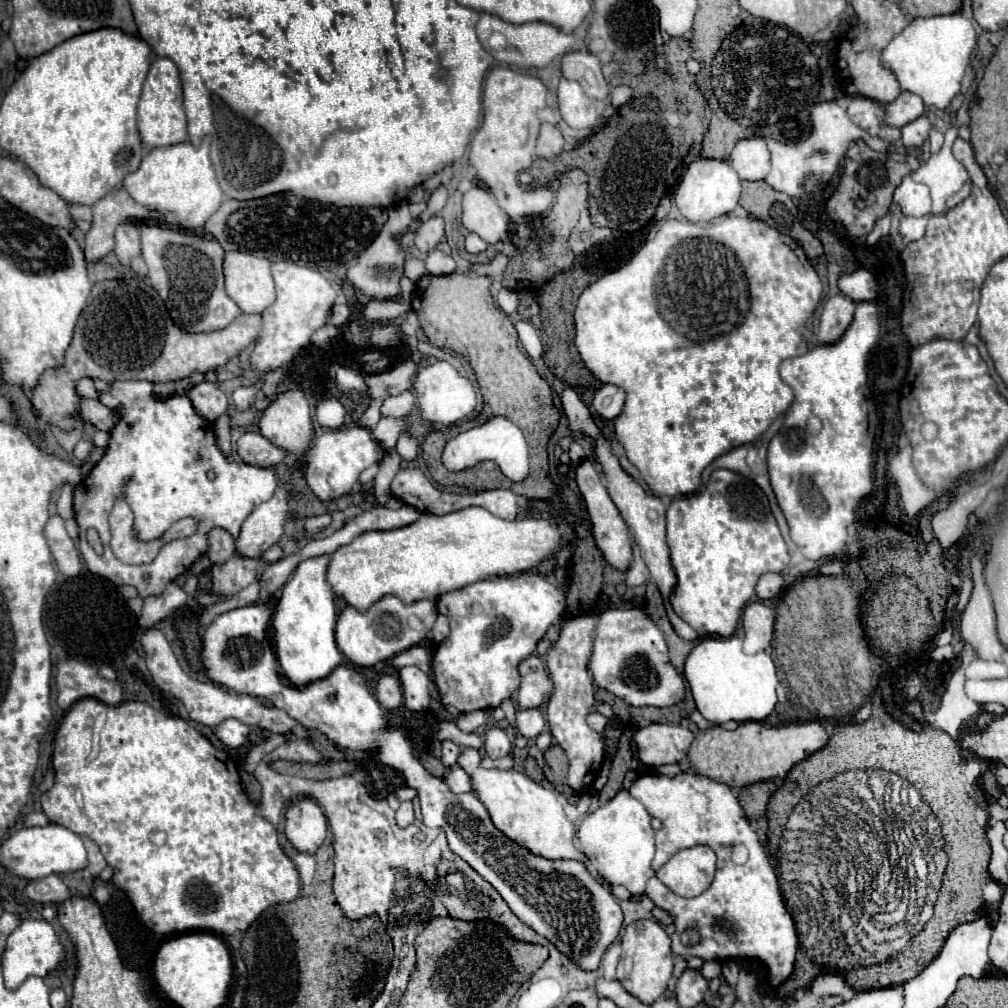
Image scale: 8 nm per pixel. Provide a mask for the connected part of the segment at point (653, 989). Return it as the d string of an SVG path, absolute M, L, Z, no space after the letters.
M639 919L625 927L621 949L623 949L623 961L617 971L617 979L633 997L643 1001L645 1005L655 1003L659 997L663 997L667 981L673 975L673 953L671 953L669 935L657 921Z

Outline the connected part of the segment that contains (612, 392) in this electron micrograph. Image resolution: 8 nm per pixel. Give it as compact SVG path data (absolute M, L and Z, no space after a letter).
M603 385L595 397L593 397L593 407L603 419L615 419L625 403L625 391L617 385Z

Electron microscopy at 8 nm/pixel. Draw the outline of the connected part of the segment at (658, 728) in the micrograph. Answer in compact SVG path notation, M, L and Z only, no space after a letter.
M651 723L639 728L635 735L637 757L651 767L679 763L679 757L687 753L695 735L681 725Z

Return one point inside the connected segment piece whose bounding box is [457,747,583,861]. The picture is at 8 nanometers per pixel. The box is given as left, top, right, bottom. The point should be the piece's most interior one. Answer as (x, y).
(532, 815)

